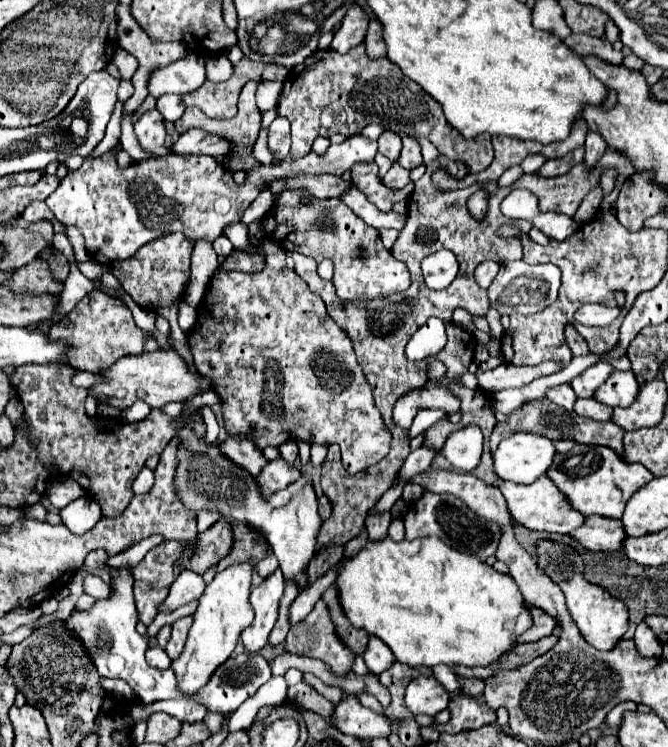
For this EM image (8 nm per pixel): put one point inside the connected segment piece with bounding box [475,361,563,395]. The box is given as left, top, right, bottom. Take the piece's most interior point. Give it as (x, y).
(505, 376)

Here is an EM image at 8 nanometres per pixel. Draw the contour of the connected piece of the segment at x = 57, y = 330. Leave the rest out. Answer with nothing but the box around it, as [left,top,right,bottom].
[49,291,145,373]

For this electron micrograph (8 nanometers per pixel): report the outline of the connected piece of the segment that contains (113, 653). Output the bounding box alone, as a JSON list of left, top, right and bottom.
[65,567,185,705]

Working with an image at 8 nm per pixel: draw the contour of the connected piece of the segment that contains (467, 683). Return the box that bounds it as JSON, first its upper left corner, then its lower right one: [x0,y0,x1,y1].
[459,679,483,695]

